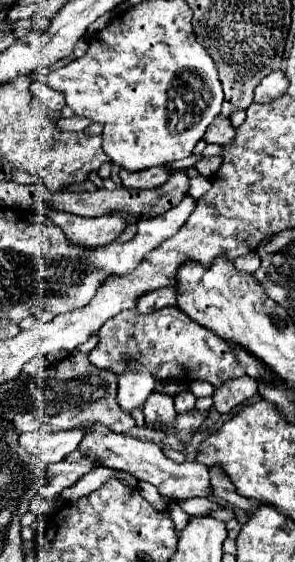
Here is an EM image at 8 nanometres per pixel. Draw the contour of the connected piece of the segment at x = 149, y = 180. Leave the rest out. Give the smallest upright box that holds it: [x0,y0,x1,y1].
[119,167,169,189]

